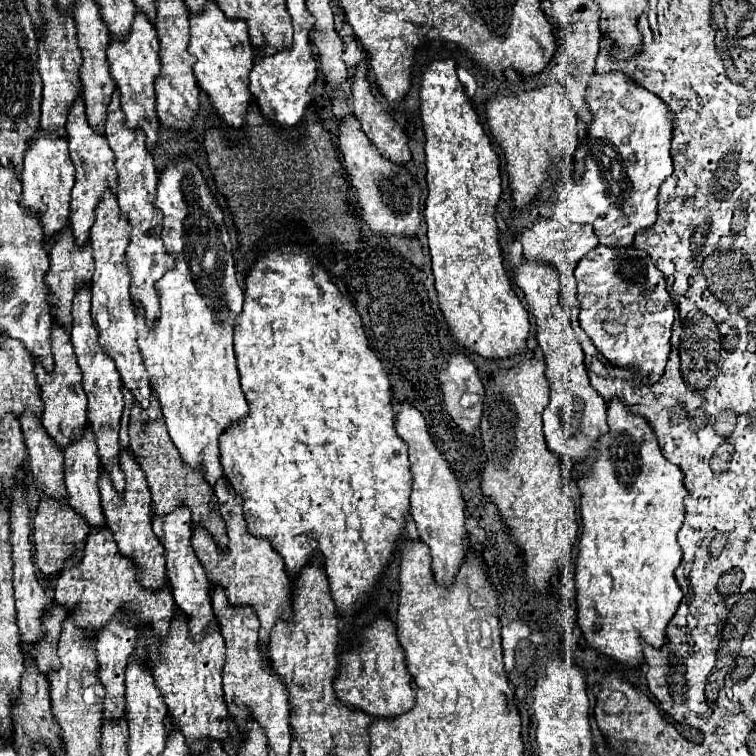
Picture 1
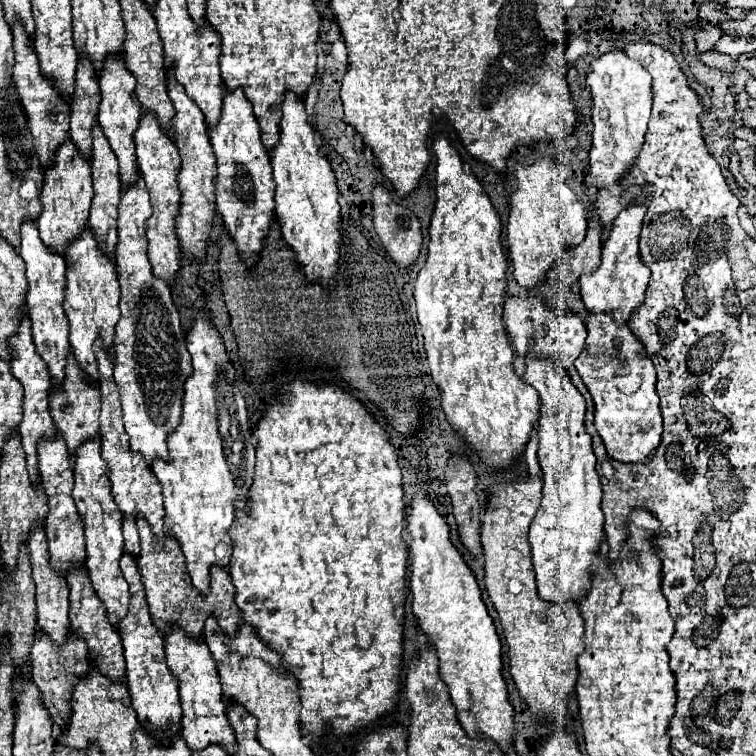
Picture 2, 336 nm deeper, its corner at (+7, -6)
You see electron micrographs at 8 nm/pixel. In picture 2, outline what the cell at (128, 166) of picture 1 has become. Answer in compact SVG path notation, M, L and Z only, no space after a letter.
M139 176L133 184L127 188L121 188L121 202L119 202L119 218L117 218L117 248L115 248L115 264L119 274L119 286L121 286L121 318L115 328L115 342L113 342L113 354L115 354L115 382L121 392L121 404L123 404L123 422L125 432L129 434L129 442L133 452L141 454L141 460L151 466L155 458L169 460L167 456L167 434L177 428L181 418L181 400L183 400L183 382L191 374L191 356L185 348L185 338L181 330L181 318L173 304L169 284L161 278L157 278L151 270L149 258L147 258L147 238L145 238L145 226L151 216L151 204L149 194L145 188L143 178Z

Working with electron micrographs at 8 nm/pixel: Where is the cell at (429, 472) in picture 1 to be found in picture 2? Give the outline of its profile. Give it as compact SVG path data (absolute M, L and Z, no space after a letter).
M419 490L407 512L407 542L411 554L411 596L413 596L413 614L417 616L419 626L425 636L435 644L439 656L439 674L447 684L451 702L457 708L457 718L469 738L493 738L507 752L515 726L513 726L513 706L507 700L505 680L501 676L501 642L493 626L493 620L487 612L487 606L481 598L481 588L473 570L465 564L463 554L451 542L451 528L445 518L439 514L433 500Z

